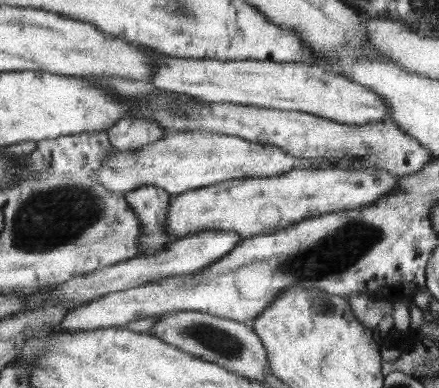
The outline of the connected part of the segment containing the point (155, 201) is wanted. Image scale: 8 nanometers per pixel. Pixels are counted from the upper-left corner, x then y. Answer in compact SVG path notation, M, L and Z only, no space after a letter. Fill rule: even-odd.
M157 186L138 187L125 194L141 221L141 255L156 255L178 240L168 231L170 194Z

